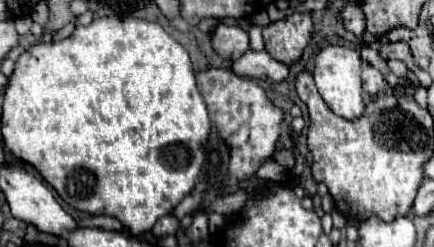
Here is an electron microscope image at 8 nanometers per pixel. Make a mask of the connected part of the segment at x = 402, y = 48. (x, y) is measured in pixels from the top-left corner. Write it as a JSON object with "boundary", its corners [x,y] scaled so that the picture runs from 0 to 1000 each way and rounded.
{"boundary":[[[935,166],[894,174],[894,182],[876,206],[876,223],[880,223],[885,239],[917,239],[917,247],[931,247],[945,287],[954,287],[954,296],[963,287],[963,271],[959,271],[959,255],[954,255],[954,215],[949,215],[949,198],[945,198],[945,182],[940,182]]]}

